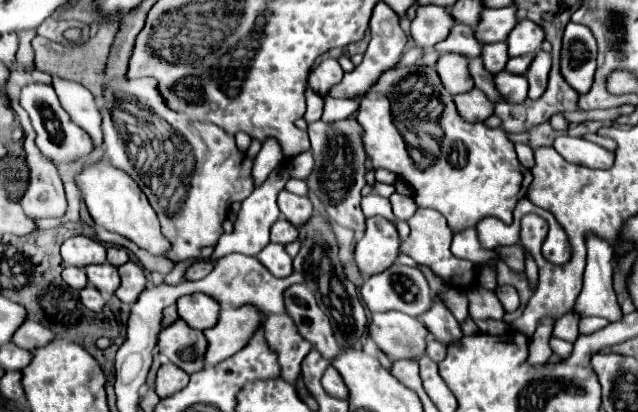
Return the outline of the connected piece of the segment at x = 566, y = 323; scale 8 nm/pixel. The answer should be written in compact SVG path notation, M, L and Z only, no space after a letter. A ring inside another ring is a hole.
M578 315L576 317L560 317L560 321L556 321L552 335L564 341L574 343L578 339Z

